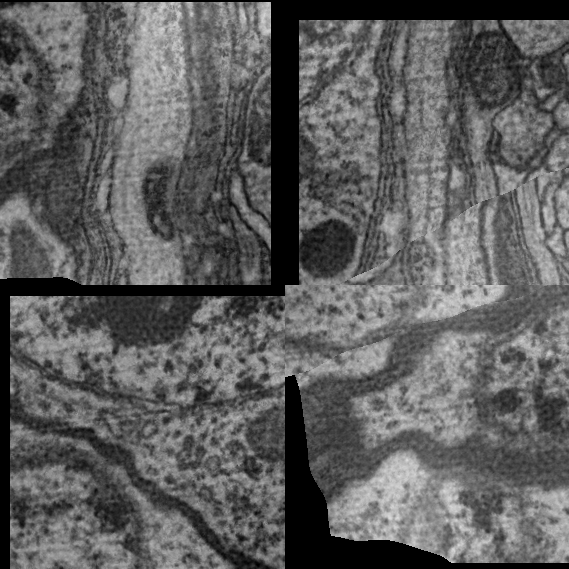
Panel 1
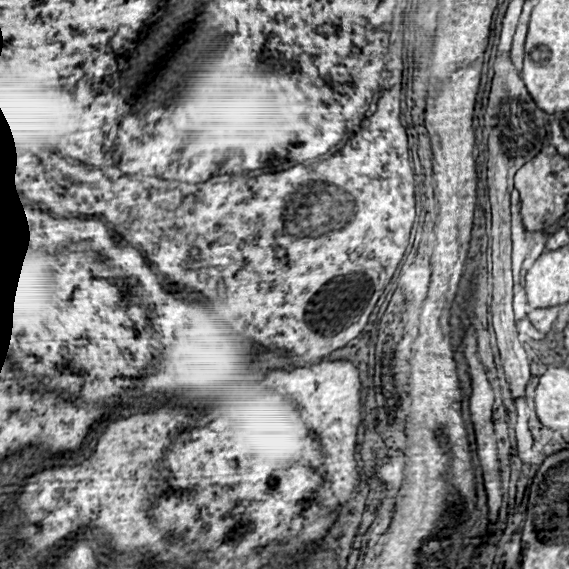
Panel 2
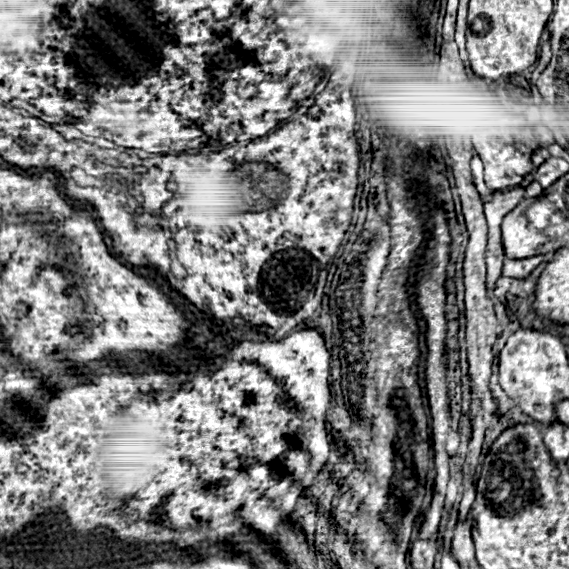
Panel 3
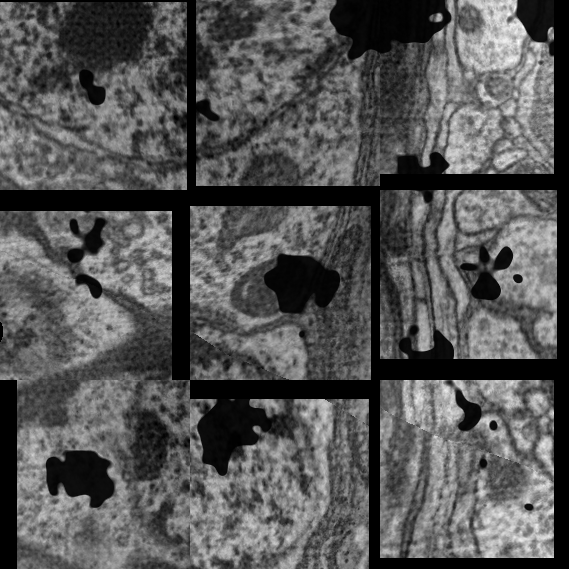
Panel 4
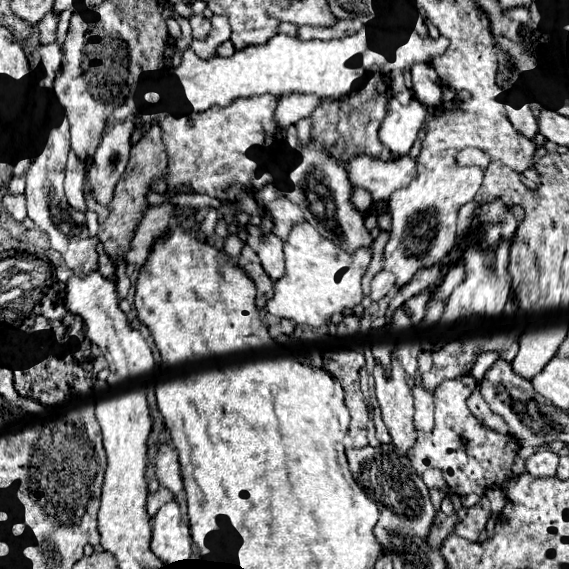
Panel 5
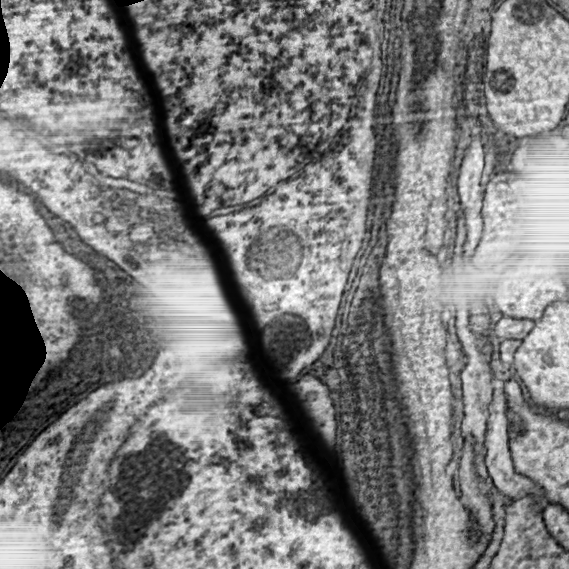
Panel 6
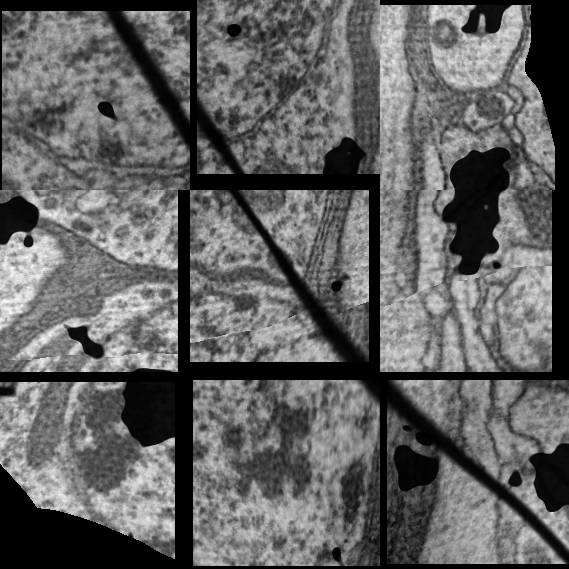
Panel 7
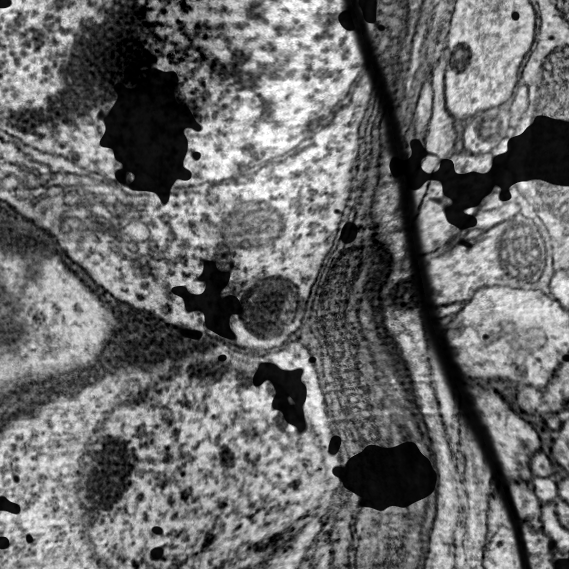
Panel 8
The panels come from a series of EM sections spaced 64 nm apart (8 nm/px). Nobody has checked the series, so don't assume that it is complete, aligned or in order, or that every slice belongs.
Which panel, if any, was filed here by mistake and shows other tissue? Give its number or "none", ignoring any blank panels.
5

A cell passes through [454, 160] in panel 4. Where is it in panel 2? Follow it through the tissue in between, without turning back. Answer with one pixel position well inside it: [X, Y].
[545, 185]

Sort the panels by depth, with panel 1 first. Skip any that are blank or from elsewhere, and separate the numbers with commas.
1, 2, 3, 4, 8, 6, 7

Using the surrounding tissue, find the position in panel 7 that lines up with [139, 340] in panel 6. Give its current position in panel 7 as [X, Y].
[91, 291]

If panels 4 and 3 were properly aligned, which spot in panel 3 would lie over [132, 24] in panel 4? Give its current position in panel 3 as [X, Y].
[147, 47]

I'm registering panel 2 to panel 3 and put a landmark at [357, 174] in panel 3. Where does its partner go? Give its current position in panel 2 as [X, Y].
[416, 197]

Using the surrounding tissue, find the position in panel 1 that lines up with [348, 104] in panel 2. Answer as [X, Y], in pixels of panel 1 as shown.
[329, 55]

